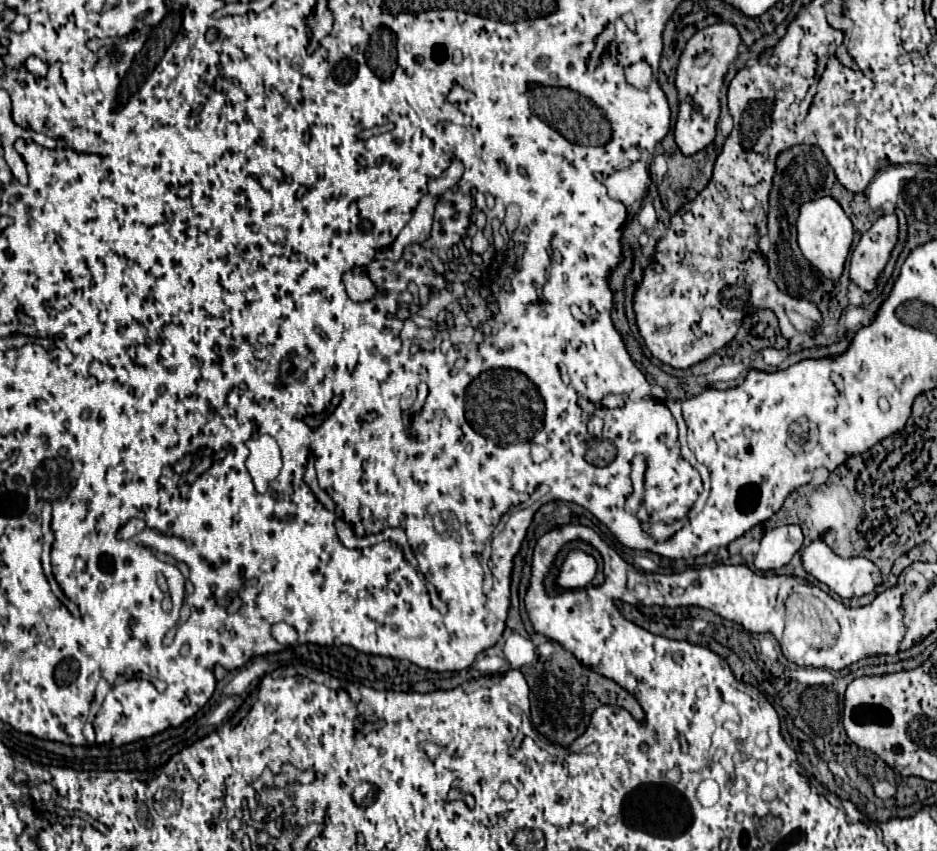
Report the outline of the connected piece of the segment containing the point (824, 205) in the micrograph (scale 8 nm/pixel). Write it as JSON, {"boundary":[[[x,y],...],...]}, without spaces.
{"boundary":[[[820,198],[820,200],[812,200],[810,204],[804,204],[800,208],[800,216],[798,216],[798,246],[802,250],[802,254],[826,276],[832,280],[838,280],[842,270],[844,270],[844,262],[848,258],[850,246],[852,246],[852,238],[854,238],[854,228],[850,218],[844,214],[844,210],[840,208],[840,204],[832,198]]]}

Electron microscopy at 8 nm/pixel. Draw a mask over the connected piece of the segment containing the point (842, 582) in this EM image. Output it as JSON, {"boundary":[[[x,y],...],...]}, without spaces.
{"boundary":[[[824,546],[818,568],[812,568],[812,564],[804,564],[804,568],[840,598],[860,598],[882,584],[882,574],[874,562],[866,558],[840,558],[828,546]]]}

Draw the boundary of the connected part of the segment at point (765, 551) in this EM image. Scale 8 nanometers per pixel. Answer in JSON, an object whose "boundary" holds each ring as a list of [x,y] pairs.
{"boundary":[[[782,526],[764,534],[760,550],[756,554],[754,566],[758,570],[778,570],[790,562],[790,558],[802,548],[802,530],[800,526]]]}

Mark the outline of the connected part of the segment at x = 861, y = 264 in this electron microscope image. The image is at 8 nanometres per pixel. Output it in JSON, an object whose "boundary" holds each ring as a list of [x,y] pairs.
{"boundary":[[[896,216],[878,218],[874,226],[860,238],[852,254],[850,280],[864,292],[872,292],[896,244],[898,244],[898,218]]]}

